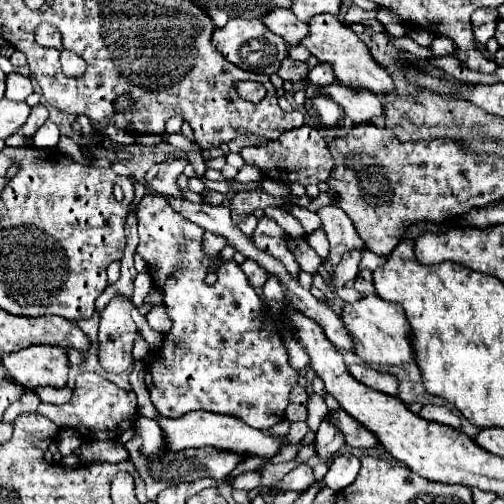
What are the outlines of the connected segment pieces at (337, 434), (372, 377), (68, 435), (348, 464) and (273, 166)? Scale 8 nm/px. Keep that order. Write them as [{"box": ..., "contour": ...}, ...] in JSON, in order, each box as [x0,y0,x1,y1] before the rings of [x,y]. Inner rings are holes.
[{"box":[315,414,345,458],"contour":[[[329,414],[323,418],[323,422],[317,430],[315,442],[317,442],[317,454],[323,458],[329,458],[333,452],[337,452],[339,448],[345,446],[345,438],[341,436],[341,430],[335,426],[335,422],[333,422],[333,418],[329,418]]]},{"box":[349,364,399,396],"contour":[[[351,364],[349,372],[355,380],[359,380],[361,384],[365,384],[373,390],[379,390],[379,392],[385,392],[391,396],[397,396],[397,392],[399,392],[399,378],[395,374],[389,374],[385,370],[375,370],[367,364]]]},{"box":[59,428,81,456],"contour":[[[67,428],[67,430],[63,430],[61,432],[61,442],[59,442],[59,452],[61,452],[61,456],[71,456],[73,454],[73,450],[77,450],[79,446],[81,446],[81,436],[77,436],[77,432],[75,430],[71,430],[71,428]]]},{"box":[325,454,359,492],"contour":[[[351,454],[337,456],[329,466],[329,472],[325,474],[325,486],[335,492],[341,492],[345,486],[355,482],[357,472],[359,472],[359,460],[355,456]]]},{"box":[241,124,333,186],"contour":[[[303,124],[301,128],[293,128],[285,134],[281,134],[281,138],[267,142],[265,146],[247,146],[241,152],[241,158],[245,160],[245,164],[253,164],[259,166],[263,172],[267,172],[267,176],[271,176],[273,180],[283,180],[283,182],[299,182],[303,186],[309,184],[319,184],[319,182],[327,182],[329,174],[333,170],[333,158],[329,154],[327,142],[325,138],[317,132],[317,128]],[[281,172],[293,172],[295,176],[285,178],[285,176],[277,176]]]}]

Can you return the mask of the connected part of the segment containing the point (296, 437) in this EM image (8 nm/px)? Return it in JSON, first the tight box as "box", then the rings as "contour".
{"box":[287,422,309,444],"contour":[[[293,422],[293,424],[291,424],[291,430],[289,430],[289,434],[287,434],[287,438],[289,438],[291,444],[299,444],[299,442],[305,438],[307,432],[309,432],[307,422]]]}

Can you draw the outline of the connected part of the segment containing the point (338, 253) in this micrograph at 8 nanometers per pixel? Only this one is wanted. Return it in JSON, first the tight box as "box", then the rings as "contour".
{"box":[317,206,365,266],"contour":[[[325,206],[317,212],[323,220],[323,230],[329,238],[329,244],[331,244],[331,250],[329,250],[329,256],[325,258],[331,266],[337,266],[337,262],[341,260],[341,256],[347,252],[347,250],[353,250],[353,248],[359,248],[359,250],[365,250],[357,230],[353,230],[353,224],[349,222],[349,216],[337,208],[337,206]]]}

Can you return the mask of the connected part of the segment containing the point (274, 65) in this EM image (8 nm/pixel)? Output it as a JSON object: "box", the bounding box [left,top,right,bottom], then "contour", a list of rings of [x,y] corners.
{"box":[211,18,289,76],"contour":[[[233,18],[233,22],[227,22],[223,28],[217,28],[213,32],[211,44],[217,50],[221,50],[221,54],[235,66],[241,66],[243,70],[249,70],[249,72],[263,72],[269,76],[279,70],[289,50],[285,42],[277,38],[277,34],[273,34],[263,26],[263,22],[245,22],[243,18]]]}

